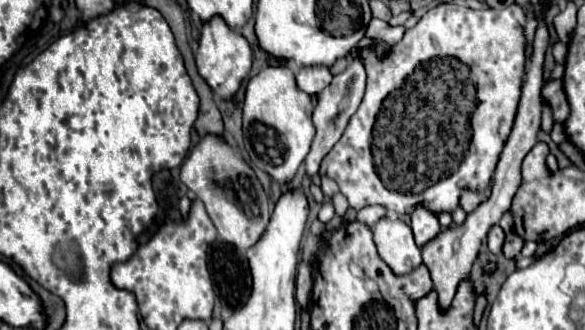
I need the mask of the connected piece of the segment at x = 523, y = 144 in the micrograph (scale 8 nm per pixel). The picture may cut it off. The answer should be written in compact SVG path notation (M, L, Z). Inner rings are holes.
M539 23L537 33L535 33L535 43L533 43L533 57L531 63L527 67L527 81L523 87L523 95L519 101L519 109L517 109L517 117L515 117L515 125L513 131L505 143L505 149L499 157L495 175L493 175L493 189L491 189L491 197L487 201L483 201L475 211L471 211L467 215L467 221L463 225L455 225L455 227L447 227L443 229L435 239L431 239L427 245L423 245L421 253L423 253L423 265L429 269L433 285L435 285L435 293L437 293L437 305L439 311L445 313L451 307L451 301L457 293L457 287L469 277L471 265L475 263L477 255L479 255L479 247L483 237L487 237L489 229L493 225L499 223L501 215L511 207L511 201L521 185L521 163L525 159L525 155L535 147L537 143L537 133L539 133L539 123L541 123L541 87L543 87L543 59L545 59L545 51L549 47L549 31L543 23Z

